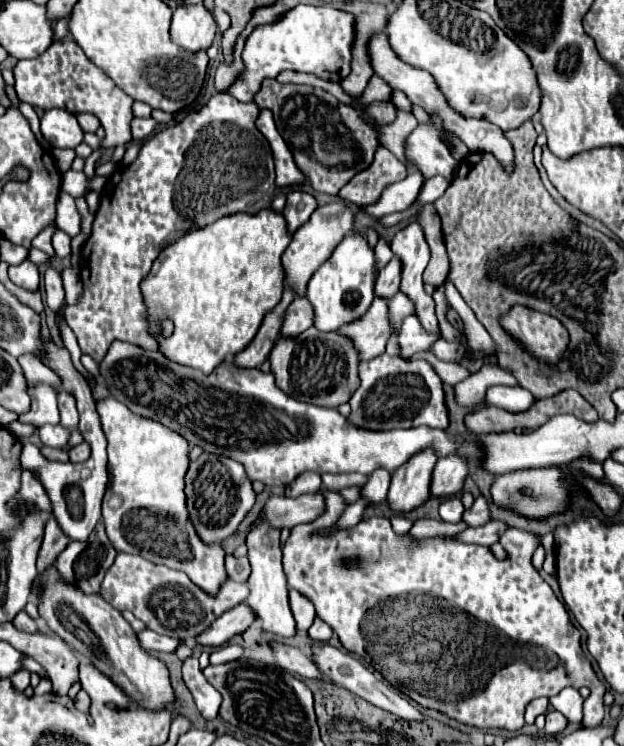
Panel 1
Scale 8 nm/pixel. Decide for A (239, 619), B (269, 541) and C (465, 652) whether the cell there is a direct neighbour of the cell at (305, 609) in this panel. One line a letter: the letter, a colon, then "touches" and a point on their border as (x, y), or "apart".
A: apart
B: touches (291, 609)
C: touches (306, 597)

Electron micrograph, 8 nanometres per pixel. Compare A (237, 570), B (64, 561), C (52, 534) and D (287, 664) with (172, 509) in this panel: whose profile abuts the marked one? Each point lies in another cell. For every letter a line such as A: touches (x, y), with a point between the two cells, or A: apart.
A: touches (225, 568)
B: touches (108, 536)
C: apart
D: apart

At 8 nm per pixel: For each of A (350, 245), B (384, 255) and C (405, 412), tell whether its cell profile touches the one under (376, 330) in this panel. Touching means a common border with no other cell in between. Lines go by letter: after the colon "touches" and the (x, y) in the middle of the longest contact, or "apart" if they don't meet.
A: touches (358, 318)
B: apart
C: touches (372, 358)

